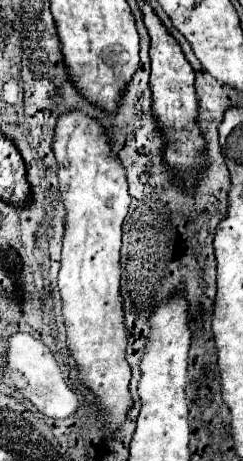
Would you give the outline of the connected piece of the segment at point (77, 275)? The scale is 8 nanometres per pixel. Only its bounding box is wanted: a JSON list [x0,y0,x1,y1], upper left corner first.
[54,113,132,429]

